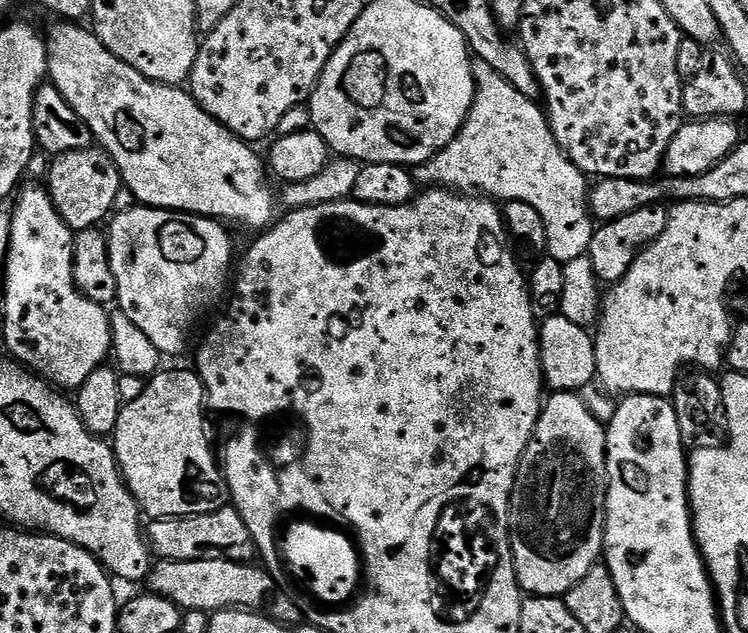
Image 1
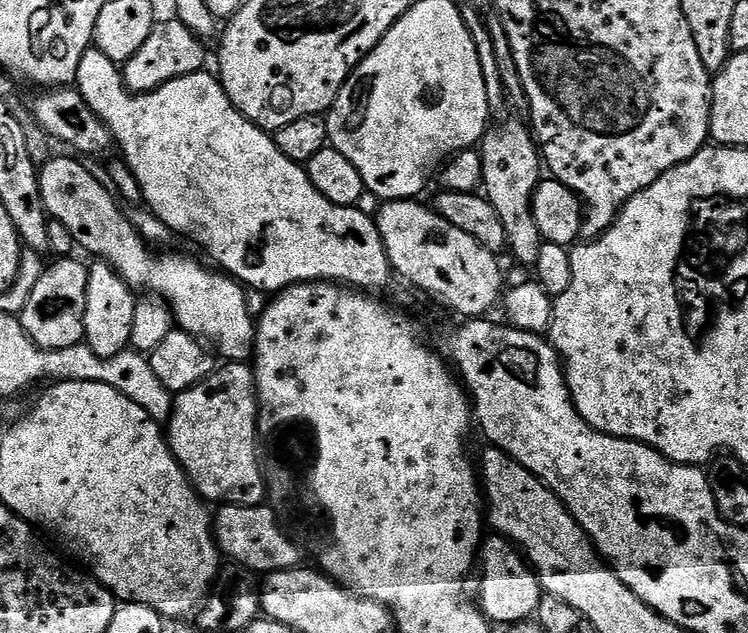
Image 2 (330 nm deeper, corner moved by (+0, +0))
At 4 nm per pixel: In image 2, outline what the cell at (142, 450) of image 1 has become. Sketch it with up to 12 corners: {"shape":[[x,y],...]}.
{"shape":[[256,374],[175,397],[172,457],[201,500],[265,503]]}

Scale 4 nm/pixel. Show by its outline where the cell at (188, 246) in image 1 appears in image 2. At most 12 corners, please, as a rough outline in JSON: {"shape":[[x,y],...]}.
{"shape":[[79,159],[39,169],[81,249],[163,301],[179,331],[251,361],[245,285],[150,246]]}

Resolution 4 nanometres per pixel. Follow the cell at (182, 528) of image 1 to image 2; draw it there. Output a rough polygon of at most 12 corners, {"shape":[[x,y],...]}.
{"shape":[[264,504],[214,512],[216,547],[241,569],[301,567],[301,545]]}

